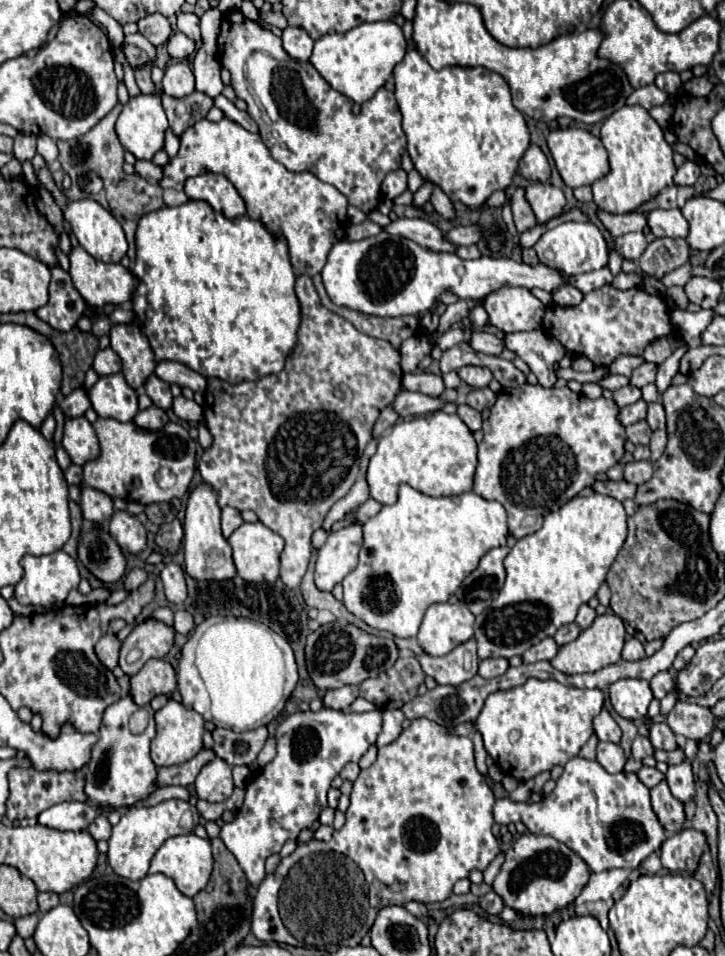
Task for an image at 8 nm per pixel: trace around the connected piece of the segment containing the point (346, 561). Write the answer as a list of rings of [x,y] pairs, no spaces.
[[[361,526],[331,532],[317,554],[315,586],[323,592],[331,592],[333,586],[339,584],[357,566],[359,548]]]

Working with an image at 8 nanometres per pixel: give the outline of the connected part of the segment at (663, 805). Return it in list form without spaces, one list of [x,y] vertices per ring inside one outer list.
[[[661,780],[657,786],[651,788],[651,806],[657,814],[659,822],[669,834],[677,834],[685,824],[685,812],[683,804],[677,804],[673,794],[669,792],[669,786],[665,780]]]

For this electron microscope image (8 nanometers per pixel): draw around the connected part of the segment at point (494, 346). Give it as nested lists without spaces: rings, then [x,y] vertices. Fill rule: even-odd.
[[[479,332],[479,334],[473,334],[471,342],[469,342],[477,352],[483,352],[483,354],[493,354],[493,356],[501,356],[505,344],[493,336],[493,334],[485,334],[485,332]]]

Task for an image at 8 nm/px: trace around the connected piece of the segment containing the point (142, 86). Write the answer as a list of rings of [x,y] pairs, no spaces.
[[[139,68],[135,72],[135,78],[137,78],[137,86],[143,94],[157,94],[159,92],[159,88],[151,80],[151,68]]]

